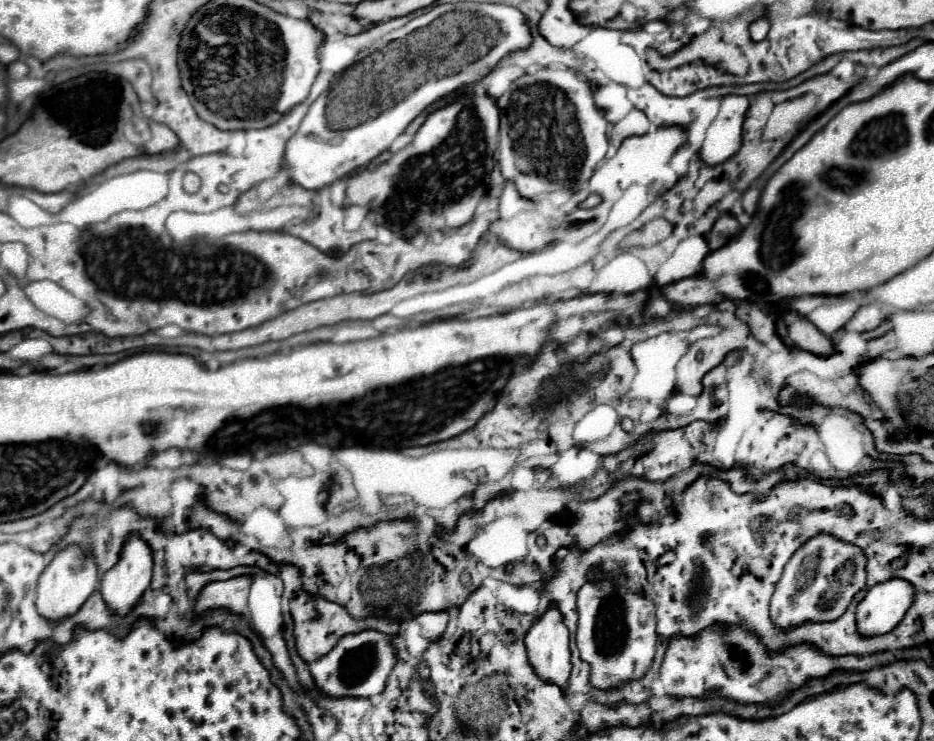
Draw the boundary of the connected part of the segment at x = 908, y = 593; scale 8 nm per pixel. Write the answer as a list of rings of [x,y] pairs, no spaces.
[[[891,578],[891,580],[885,580],[881,584],[867,588],[865,598],[857,606],[857,628],[859,628],[859,632],[865,636],[877,636],[877,634],[885,634],[885,632],[893,630],[903,620],[907,608],[911,608],[915,592],[917,592],[915,586],[907,580],[901,580],[901,578]]]

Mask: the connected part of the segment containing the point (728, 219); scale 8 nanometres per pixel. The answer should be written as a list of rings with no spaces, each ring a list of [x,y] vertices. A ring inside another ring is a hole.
[[[723,214],[711,228],[711,232],[705,236],[711,252],[717,250],[717,246],[725,246],[731,238],[735,238],[741,232],[739,222],[731,214]]]

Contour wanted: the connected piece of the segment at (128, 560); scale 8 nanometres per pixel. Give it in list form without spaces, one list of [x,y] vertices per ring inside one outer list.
[[[129,536],[123,542],[123,552],[119,552],[119,564],[115,564],[115,568],[109,568],[101,576],[99,592],[103,594],[103,600],[107,602],[107,606],[117,614],[127,614],[137,604],[141,594],[149,588],[151,570],[153,570],[151,548],[147,548],[147,544],[143,544],[143,540],[139,540],[139,536]]]

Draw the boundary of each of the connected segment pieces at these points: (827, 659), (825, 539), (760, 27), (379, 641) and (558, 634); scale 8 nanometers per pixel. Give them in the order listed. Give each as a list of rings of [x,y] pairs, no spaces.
[[[713,624],[711,628],[703,628],[703,632],[697,632],[695,636],[671,636],[661,664],[661,680],[665,692],[675,698],[701,698],[707,690],[713,690],[715,694],[727,696],[735,702],[777,704],[789,692],[803,686],[807,678],[827,676],[835,668],[869,670],[907,658],[917,658],[917,646],[905,650],[883,650],[865,656],[827,656],[813,644],[793,644],[791,648],[783,648],[783,652],[775,652],[775,656],[771,656],[771,652],[767,652],[767,648],[759,644],[759,636],[751,636],[747,628],[739,628],[739,624]]]
[[[827,532],[815,534],[787,562],[771,598],[771,620],[781,628],[797,626],[807,620],[837,620],[847,610],[853,596],[865,588],[865,566],[867,556],[859,546],[847,544],[845,540],[835,540],[835,536],[827,536]]]
[[[759,18],[759,20],[751,22],[751,26],[749,26],[749,32],[751,32],[751,38],[753,38],[755,42],[761,42],[761,40],[767,36],[767,20]]]
[[[363,630],[351,636],[343,636],[339,644],[327,656],[311,662],[311,674],[315,684],[329,696],[343,698],[343,696],[357,696],[357,698],[371,698],[381,694],[387,678],[395,668],[395,648],[393,636],[379,632],[379,630]]]
[[[549,604],[533,622],[525,636],[525,646],[535,672],[565,688],[571,672],[569,632],[563,624],[563,614],[555,604]]]

